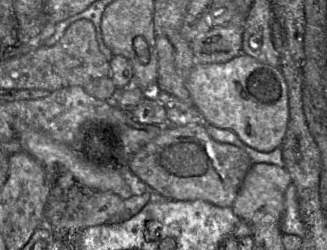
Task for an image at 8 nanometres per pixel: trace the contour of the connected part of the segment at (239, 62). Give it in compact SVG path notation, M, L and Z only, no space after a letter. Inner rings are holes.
M243 51L224 63L195 62L186 80L192 104L200 111L206 124L233 131L246 145L269 152L280 147L288 123L287 86L280 68L261 62Z

